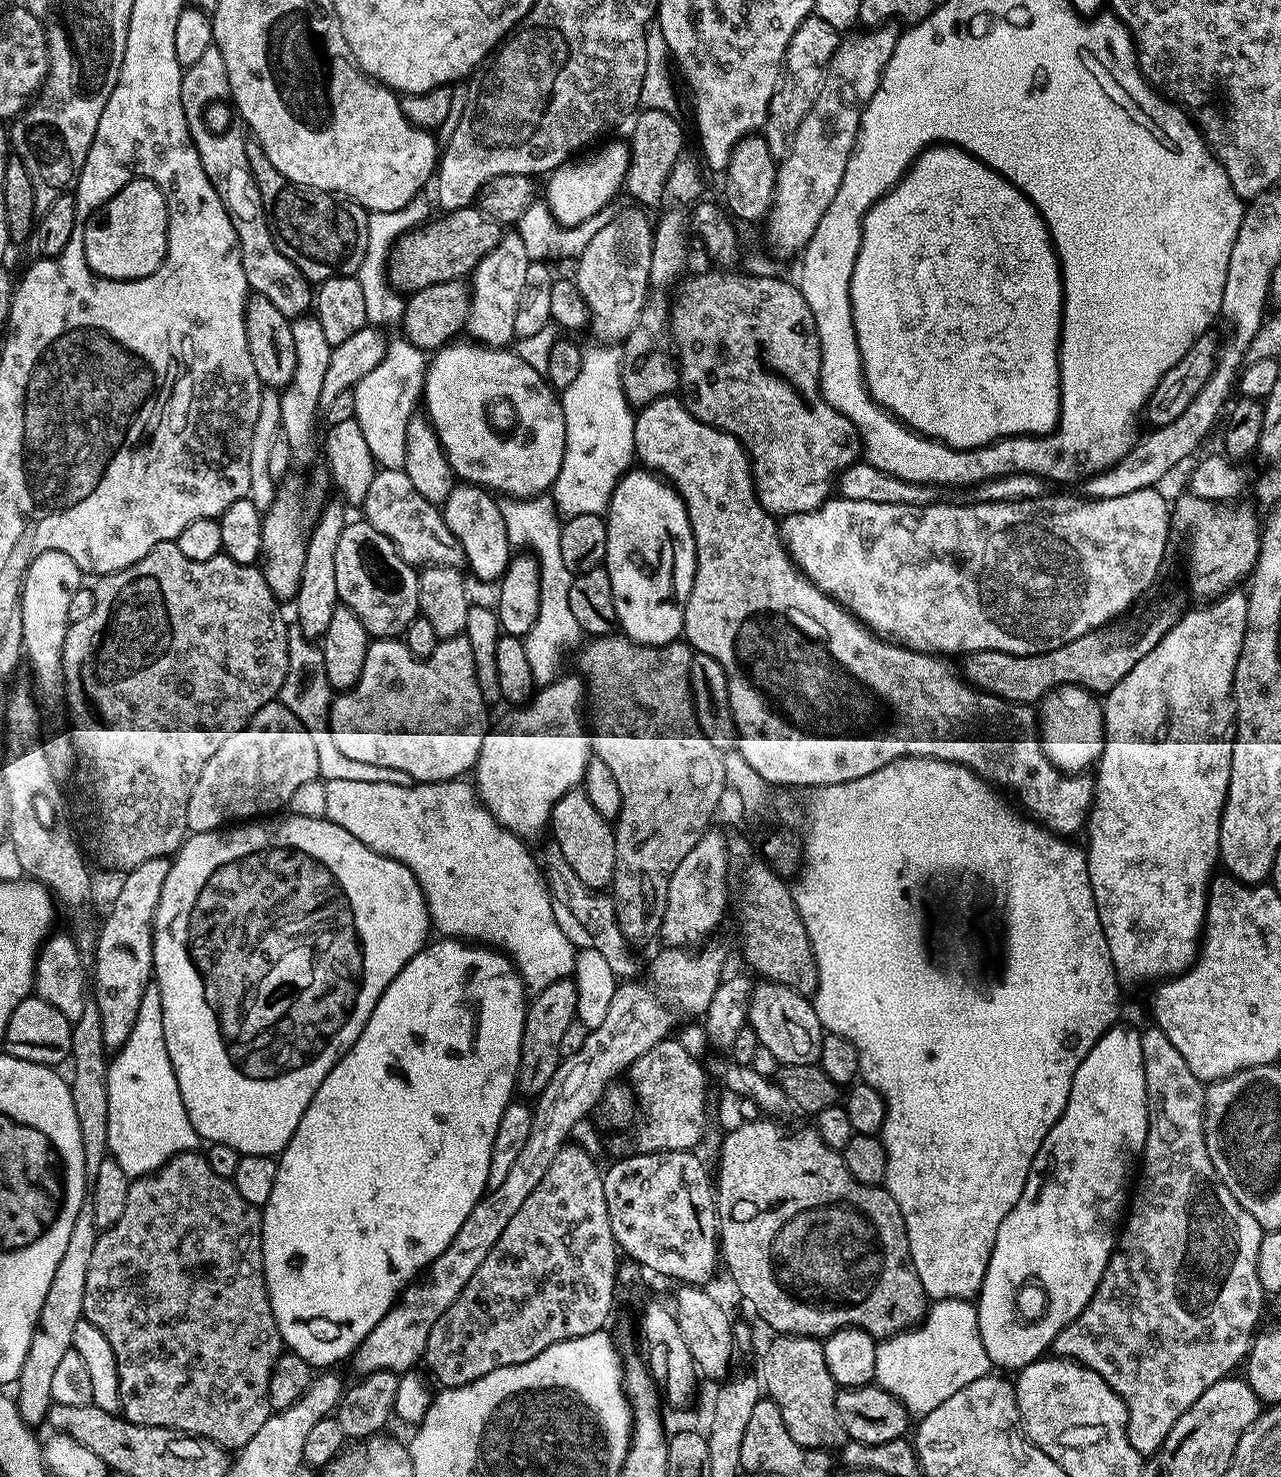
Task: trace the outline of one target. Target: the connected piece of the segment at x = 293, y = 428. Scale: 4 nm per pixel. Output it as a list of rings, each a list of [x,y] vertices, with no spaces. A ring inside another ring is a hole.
[[[305,314],[302,316],[295,317],[292,320],[292,329],[294,330],[294,355],[298,358],[298,366],[294,366],[294,378],[288,384],[288,387],[280,392],[280,405],[282,406],[282,422],[280,423],[282,429],[283,439],[290,442],[290,450],[292,451],[293,461],[300,462],[300,460],[308,460],[316,452],[316,416],[318,420],[318,413],[321,411],[320,399],[322,398],[322,381],[324,375],[326,375],[326,366],[330,366],[330,354],[332,353],[334,345],[330,342],[326,342],[326,333],[322,331],[322,326],[316,321],[315,315]]]

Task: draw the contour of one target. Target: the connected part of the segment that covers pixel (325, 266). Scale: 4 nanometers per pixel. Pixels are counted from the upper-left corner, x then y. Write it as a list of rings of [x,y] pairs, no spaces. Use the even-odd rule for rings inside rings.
[[[249,138],[246,142],[246,162],[250,162],[252,183],[257,194],[262,198],[264,213],[270,226],[270,234],[274,238],[274,246],[298,266],[298,270],[309,280],[319,282],[335,276],[355,276],[362,266],[362,258],[366,254],[366,230],[368,229],[368,212],[352,200],[337,198],[331,192],[323,192],[317,188],[307,188],[287,180],[278,170],[274,170],[274,162],[266,158],[262,146],[257,140]]]

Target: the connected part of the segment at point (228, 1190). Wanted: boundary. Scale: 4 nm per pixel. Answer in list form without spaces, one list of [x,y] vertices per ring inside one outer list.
[[[199,1151],[180,1152],[166,1161],[157,1172],[135,1177],[129,1183],[126,1210],[122,1210],[122,1218],[118,1218],[114,1226],[103,1229],[94,1242],[90,1271],[86,1273],[84,1299],[84,1319],[106,1334],[106,1342],[110,1342],[114,1350],[114,1362],[118,1362],[120,1412],[124,1419],[138,1426],[162,1426],[189,1432],[191,1436],[212,1440],[225,1450],[239,1450],[246,1446],[246,1442],[250,1442],[250,1438],[254,1438],[256,1431],[266,1423],[266,1418],[272,1416],[274,1409],[270,1402],[270,1378],[282,1355],[282,1341],[264,1277],[263,1234],[261,1209],[246,1202],[231,1180],[222,1178],[222,1174],[214,1174],[214,1170],[210,1170],[210,1162],[206,1162]]]

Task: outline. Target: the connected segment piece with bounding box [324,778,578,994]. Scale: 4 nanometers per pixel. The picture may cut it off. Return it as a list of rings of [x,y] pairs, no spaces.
[[[347,778],[340,779],[339,782],[333,780],[324,781],[326,786],[326,819],[342,826],[342,830],[350,830],[358,842],[362,842],[370,850],[374,850],[379,856],[388,856],[391,860],[397,860],[405,864],[414,874],[418,886],[424,895],[424,901],[428,904],[428,915],[433,929],[440,931],[439,935],[444,938],[455,938],[465,942],[475,942],[480,946],[491,946],[493,949],[502,950],[504,955],[516,965],[517,972],[524,980],[524,987],[529,993],[535,994],[546,990],[550,982],[567,980],[576,971],[577,948],[562,934],[562,926],[554,918],[554,906],[552,896],[548,892],[545,883],[545,875],[541,865],[532,857],[532,852],[527,848],[525,841],[516,836],[510,830],[503,828],[500,823],[486,810],[486,806],[481,802],[479,795],[471,783],[467,784],[467,779],[457,778],[455,780],[441,780],[438,784],[425,784],[423,782],[410,782],[406,786],[393,786],[391,782],[350,782]]]

